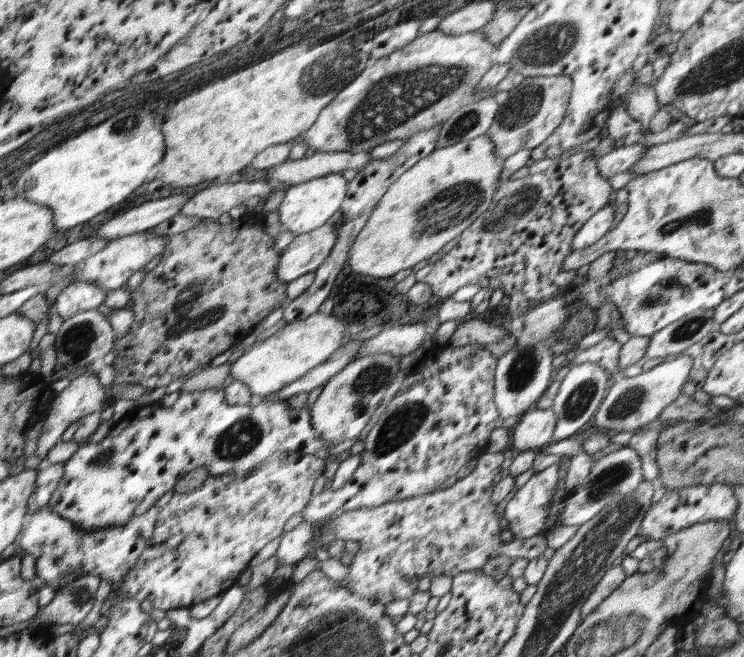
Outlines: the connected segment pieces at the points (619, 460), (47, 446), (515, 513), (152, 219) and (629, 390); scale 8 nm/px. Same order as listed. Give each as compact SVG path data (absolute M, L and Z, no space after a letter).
M623 446L619 450L608 453L596 462L590 470L590 474L582 481L582 484L575 487L568 498L565 499L566 506L561 515L562 525L580 526L591 520L608 504L630 495L642 479L641 458L634 448Z
M96 372L80 374L76 376L69 386L60 394L57 394L53 410L46 414L46 424L40 432L40 440L37 442L36 455L45 460L48 451L52 450L56 443L61 440L63 432L76 420L81 420L85 416L91 415L92 412L103 411L104 403L108 400L109 391L106 390Z
M560 463L552 464L548 468L534 473L532 477L514 494L504 509L506 528L512 531L514 538L518 540L531 539L546 530L546 517L552 506L552 496L559 480Z
M198 186L186 187L181 194L165 195L160 200L152 200L152 202L146 202L146 204L136 206L132 210L126 210L122 216L108 220L100 230L94 230L92 234L97 238L114 240L135 233L146 232L149 228L178 214L182 204L197 192Z
M684 354L665 358L654 368L634 376L634 378L618 377L611 381L604 400L600 403L594 422L599 430L618 430L618 432L639 432L642 426L656 420L662 410L672 404L680 394L682 386L686 384L693 368L692 357Z

